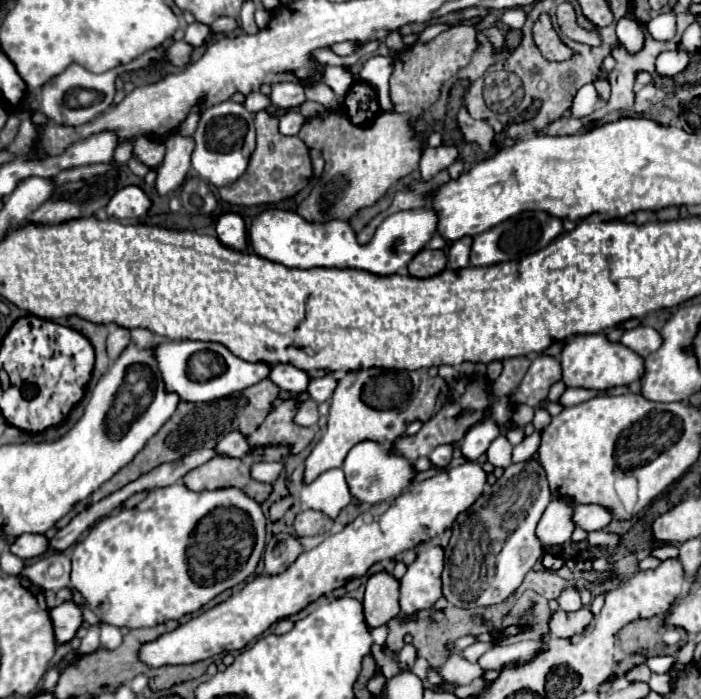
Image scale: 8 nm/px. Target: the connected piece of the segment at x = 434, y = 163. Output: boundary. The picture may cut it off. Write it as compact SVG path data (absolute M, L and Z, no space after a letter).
M426 146L422 152L420 160L420 176L424 182L432 180L440 170L446 170L454 160L458 152L454 146L440 146L440 148L430 148Z

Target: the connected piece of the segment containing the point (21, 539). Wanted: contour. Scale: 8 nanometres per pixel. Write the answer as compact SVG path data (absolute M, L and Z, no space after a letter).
M22 534L10 544L12 554L26 558L38 558L48 552L48 538L44 534Z

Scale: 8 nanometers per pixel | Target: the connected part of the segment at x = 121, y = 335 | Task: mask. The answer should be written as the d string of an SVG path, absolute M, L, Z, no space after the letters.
M116 326L116 328L112 328L112 332L110 332L110 336L108 336L108 358L114 362L122 352L124 352L124 348L130 344L130 334L128 334L128 330L126 328L120 328L120 326Z

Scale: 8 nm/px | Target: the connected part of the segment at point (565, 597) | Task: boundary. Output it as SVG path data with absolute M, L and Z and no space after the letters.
M576 588L564 590L564 592L560 594L560 598L558 598L558 604L560 604L560 608L562 608L564 612L576 612L576 610L580 610L580 608L582 608L582 602L580 602L578 590L576 590Z

